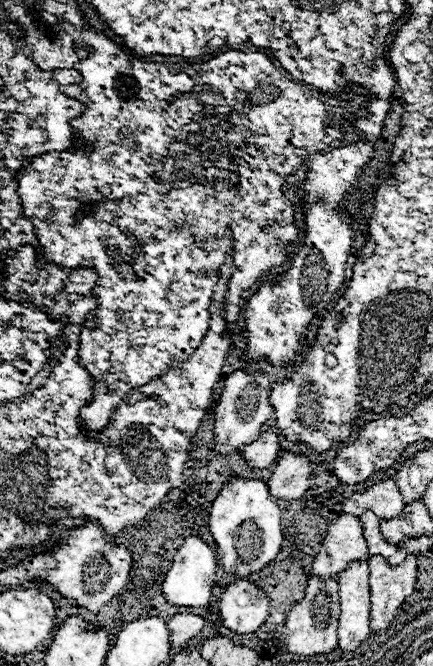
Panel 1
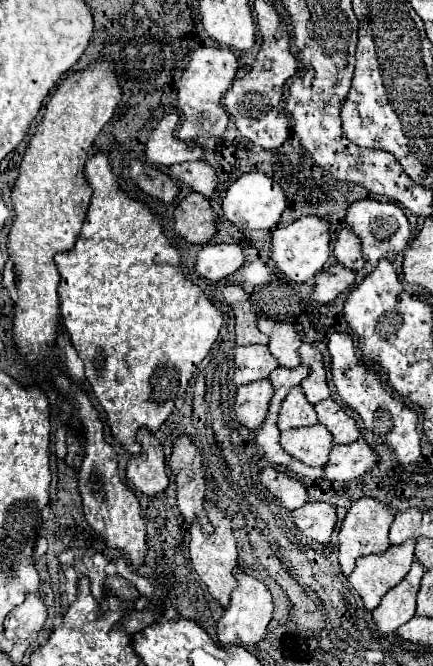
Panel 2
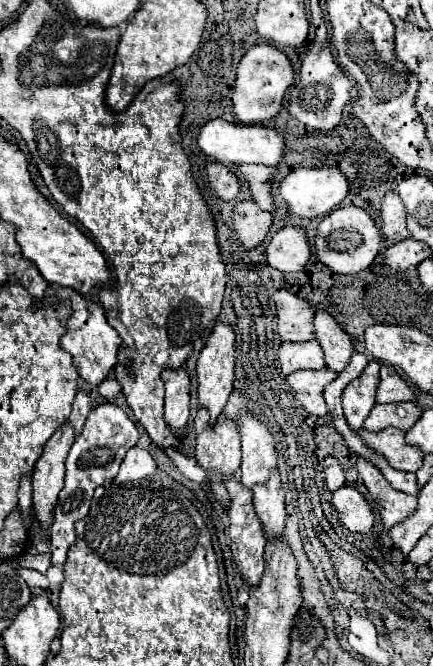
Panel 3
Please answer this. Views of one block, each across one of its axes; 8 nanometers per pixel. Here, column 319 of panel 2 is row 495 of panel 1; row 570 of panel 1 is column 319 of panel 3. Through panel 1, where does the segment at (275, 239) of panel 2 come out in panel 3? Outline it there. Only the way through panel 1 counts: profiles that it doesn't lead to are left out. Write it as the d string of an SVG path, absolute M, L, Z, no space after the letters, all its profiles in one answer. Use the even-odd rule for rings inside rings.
M344 206L332 210L320 224L316 232L316 252L318 260L328 266L334 274L354 274L356 270L364 270L374 262L382 248L382 234L370 214L356 206Z

